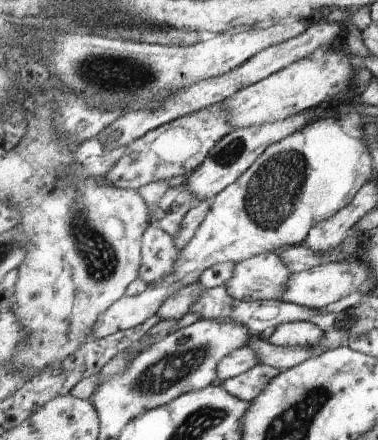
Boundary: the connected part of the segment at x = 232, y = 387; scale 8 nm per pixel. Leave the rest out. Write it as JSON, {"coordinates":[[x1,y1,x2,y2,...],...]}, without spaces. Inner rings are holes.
{"coordinates":[[261,362,247,372,227,379,222,385,233,396,252,402,265,390,270,380,281,372,280,368]]}

